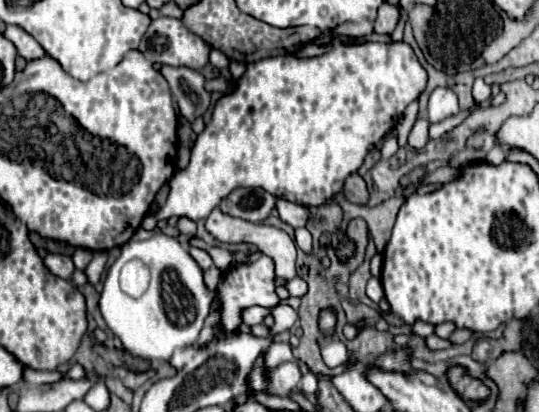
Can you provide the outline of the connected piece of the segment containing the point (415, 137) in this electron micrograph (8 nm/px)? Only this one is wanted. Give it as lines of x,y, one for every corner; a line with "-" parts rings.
418,117
416,119
416,123
414,123
414,127
412,127
412,131
410,131
410,137
408,137
408,145
412,147
412,149
422,149
426,143
428,143
428,119
424,119
424,117

